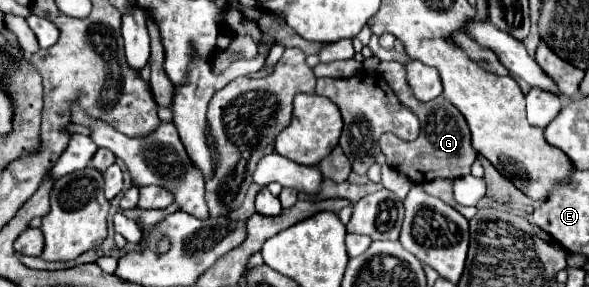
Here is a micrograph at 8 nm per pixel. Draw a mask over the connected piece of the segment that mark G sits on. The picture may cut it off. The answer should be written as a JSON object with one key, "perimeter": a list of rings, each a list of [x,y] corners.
{"perimeter":[[[382,61],[378,67],[378,73],[386,77],[390,87],[398,95],[398,99],[418,115],[420,125],[422,125],[420,135],[414,141],[402,141],[394,133],[384,133],[380,137],[380,147],[382,147],[382,153],[386,155],[386,163],[394,167],[396,171],[408,175],[408,179],[414,183],[428,183],[438,177],[458,179],[458,177],[468,175],[476,159],[476,151],[470,145],[470,129],[464,115],[444,97],[436,97],[434,101],[428,101],[428,103],[418,101],[414,93],[410,93],[410,85],[406,81],[406,67],[402,63]]]}

